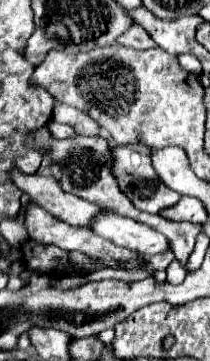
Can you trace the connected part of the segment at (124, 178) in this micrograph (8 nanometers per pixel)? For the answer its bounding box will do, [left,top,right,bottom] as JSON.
[110,146,180,214]

